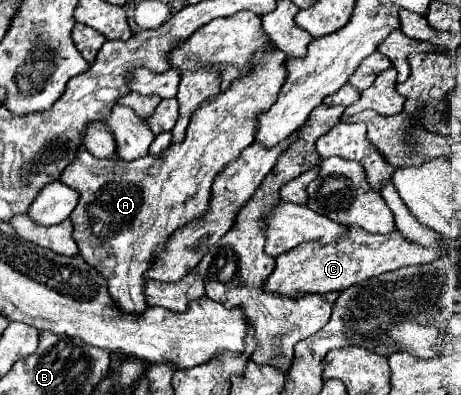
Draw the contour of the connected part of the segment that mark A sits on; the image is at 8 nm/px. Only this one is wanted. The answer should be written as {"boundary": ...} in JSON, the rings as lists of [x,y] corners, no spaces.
{"boundary":[[[280,49],[270,53],[254,53],[248,75],[236,79],[232,87],[218,93],[214,99],[204,101],[190,117],[186,139],[182,143],[170,145],[164,157],[146,155],[136,161],[110,161],[92,157],[86,149],[80,149],[74,163],[62,171],[60,181],[80,193],[80,201],[70,215],[74,221],[74,239],[78,243],[80,255],[88,265],[96,267],[106,277],[108,291],[120,311],[142,313],[148,307],[144,301],[144,273],[150,269],[152,259],[164,249],[164,243],[176,229],[184,227],[198,215],[204,215],[210,201],[212,181],[224,169],[224,165],[238,159],[240,151],[254,143],[256,117],[274,105],[276,95],[284,85],[284,61],[286,57]]]}

